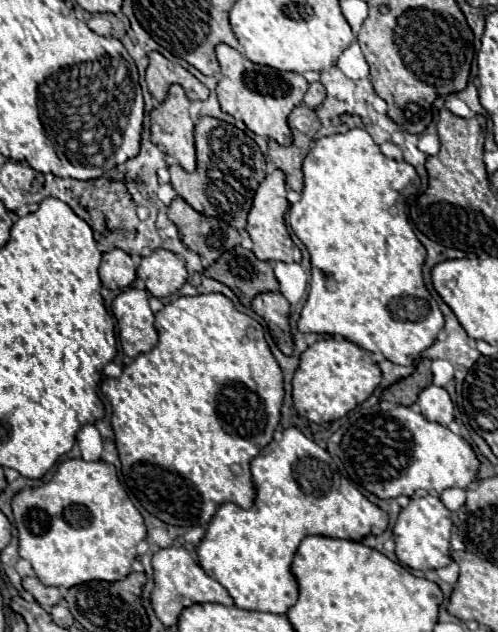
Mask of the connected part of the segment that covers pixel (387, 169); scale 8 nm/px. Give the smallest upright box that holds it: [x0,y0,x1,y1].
[289,129,443,365]

